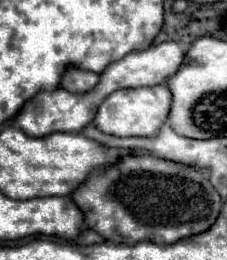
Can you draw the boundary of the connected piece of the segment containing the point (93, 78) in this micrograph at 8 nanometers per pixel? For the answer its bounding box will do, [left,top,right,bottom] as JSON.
[61,66,99,94]

